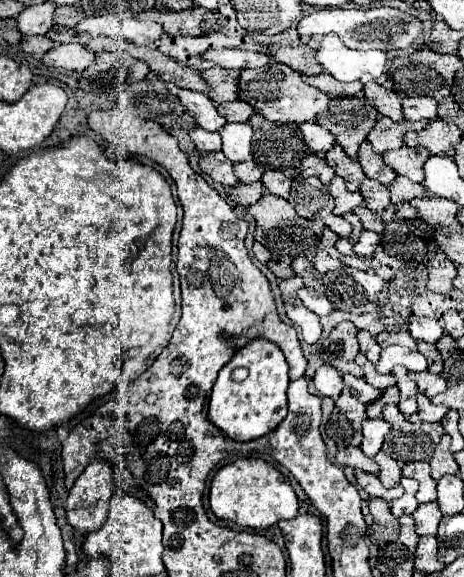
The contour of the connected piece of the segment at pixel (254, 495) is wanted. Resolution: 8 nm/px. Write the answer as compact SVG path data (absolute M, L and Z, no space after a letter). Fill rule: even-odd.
M241 457L235 459L233 463L223 465L211 481L209 503L219 519L253 529L271 527L279 519L293 519L299 511L297 495L289 479L281 471L277 471L271 463L259 457Z

